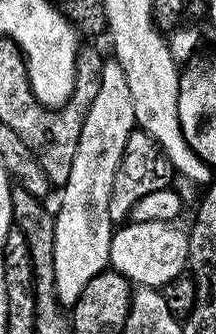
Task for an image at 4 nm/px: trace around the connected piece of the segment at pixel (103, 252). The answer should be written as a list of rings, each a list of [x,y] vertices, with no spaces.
[[[114,58],[104,59],[101,86],[97,86],[97,95],[85,114],[77,142],[77,154],[73,154],[69,178],[61,186],[63,197],[59,200],[59,209],[56,207],[53,212],[55,289],[60,304],[64,306],[75,305],[77,298],[81,298],[81,290],[85,290],[94,276],[108,267],[113,231],[113,221],[109,218],[113,178],[125,154],[125,142],[129,142],[129,134],[136,128],[133,97],[129,91],[129,82],[125,82],[125,70],[121,70]]]

